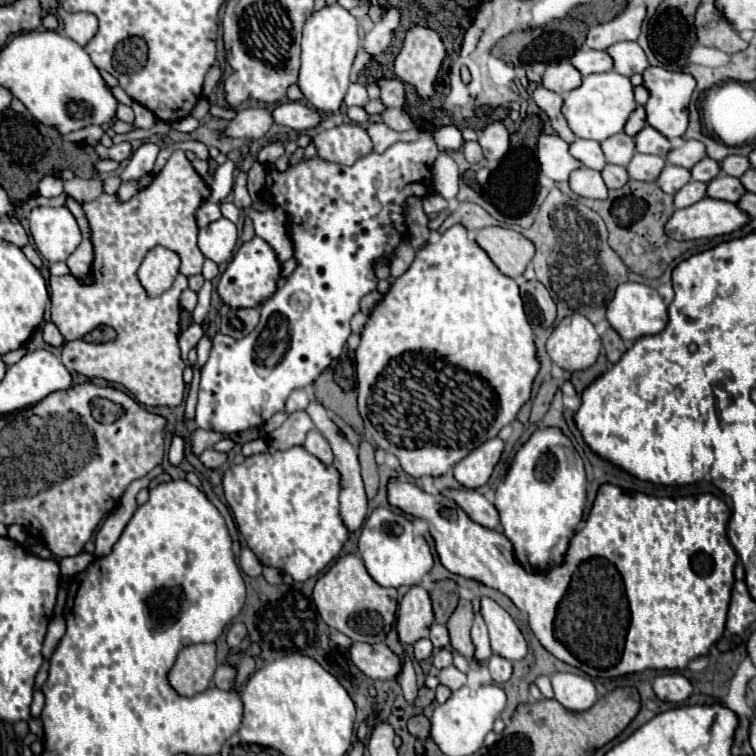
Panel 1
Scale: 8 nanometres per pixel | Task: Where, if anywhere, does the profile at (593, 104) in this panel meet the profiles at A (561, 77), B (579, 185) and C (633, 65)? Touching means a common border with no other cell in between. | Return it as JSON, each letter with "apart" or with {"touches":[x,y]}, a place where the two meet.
{"A":{"touches":[574,87]},"B":"apart","C":{"touches":[620,73]}}

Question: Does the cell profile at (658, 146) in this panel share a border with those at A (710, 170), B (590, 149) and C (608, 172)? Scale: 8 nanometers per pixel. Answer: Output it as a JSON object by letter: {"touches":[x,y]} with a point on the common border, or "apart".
{"A":"apart","B":"apart","C":"apart"}

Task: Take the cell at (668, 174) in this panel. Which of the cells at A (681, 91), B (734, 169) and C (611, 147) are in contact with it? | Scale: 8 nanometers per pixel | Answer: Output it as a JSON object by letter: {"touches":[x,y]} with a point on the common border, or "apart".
{"A":"apart","B":"apart","C":"apart"}

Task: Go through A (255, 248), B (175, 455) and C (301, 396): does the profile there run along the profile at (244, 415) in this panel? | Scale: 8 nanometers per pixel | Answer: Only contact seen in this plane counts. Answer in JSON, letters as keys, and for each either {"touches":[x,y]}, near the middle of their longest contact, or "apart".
{"A":{"touches":[271,295]},"B":"apart","C":{"touches":[290,394]}}

